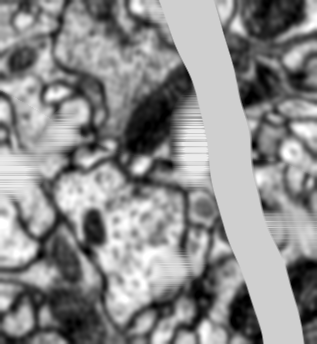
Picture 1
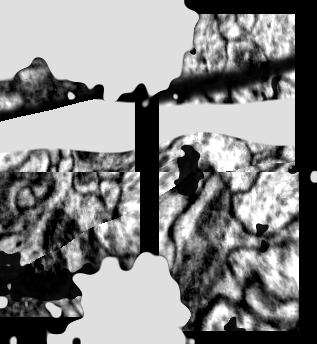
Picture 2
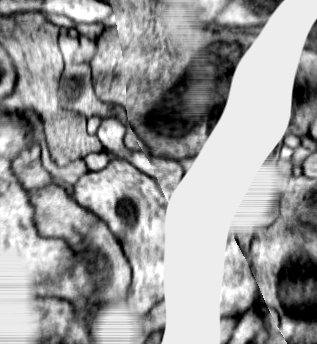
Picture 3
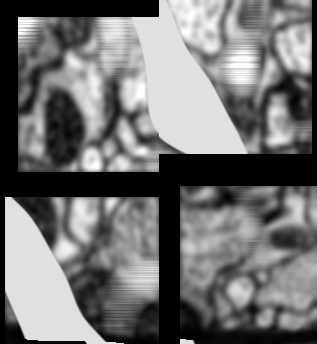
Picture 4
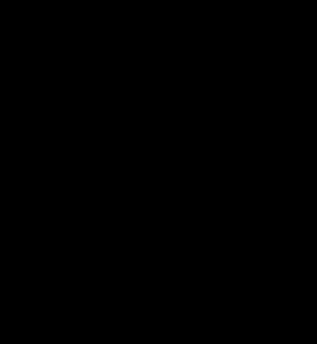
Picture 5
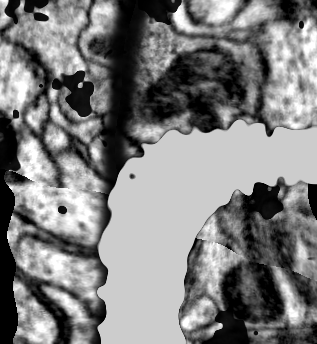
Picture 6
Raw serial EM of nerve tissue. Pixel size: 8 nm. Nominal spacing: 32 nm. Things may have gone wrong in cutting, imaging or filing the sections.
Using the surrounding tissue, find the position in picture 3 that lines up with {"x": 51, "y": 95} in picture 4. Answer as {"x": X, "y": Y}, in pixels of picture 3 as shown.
{"x": 310, "y": 261}

